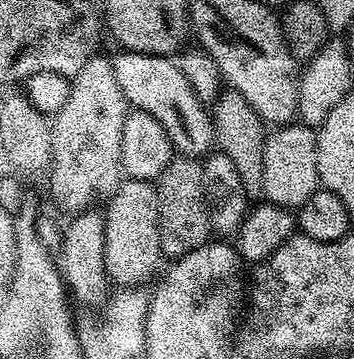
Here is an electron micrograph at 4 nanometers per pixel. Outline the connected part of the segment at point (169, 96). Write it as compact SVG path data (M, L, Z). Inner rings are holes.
M121 49L119 53L116 59L111 59L110 65L114 80L118 82L118 88L129 107L154 116L165 129L177 153L195 158L205 155L214 142L211 117L175 61L165 55L144 54L133 50Z

